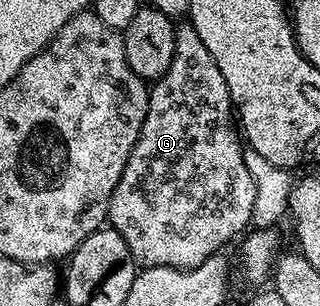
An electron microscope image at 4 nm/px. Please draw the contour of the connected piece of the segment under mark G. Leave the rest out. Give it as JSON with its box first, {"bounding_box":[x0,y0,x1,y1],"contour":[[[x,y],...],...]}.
{"bounding_box":[108,21,255,271],"contour":[[[188,21],[182,23],[182,27],[180,24],[175,30],[175,57],[171,57],[171,65],[167,73],[163,73],[163,77],[152,84],[143,129],[135,141],[135,149],[131,149],[131,157],[127,157],[127,165],[123,165],[123,177],[119,177],[119,185],[115,185],[115,193],[111,193],[108,222],[113,230],[123,237],[123,241],[127,241],[127,249],[131,249],[133,262],[142,268],[174,267],[180,271],[189,271],[193,267],[198,267],[203,261],[207,261],[207,257],[220,252],[224,243],[231,242],[233,238],[236,240],[253,222],[255,181],[251,181],[251,169],[247,169],[245,164],[246,148],[234,123],[235,112],[233,103],[229,100],[227,81],[223,81],[223,73],[219,73],[219,65],[215,65],[215,57],[207,53],[207,45],[199,41],[199,33],[195,33],[193,24]]]}

